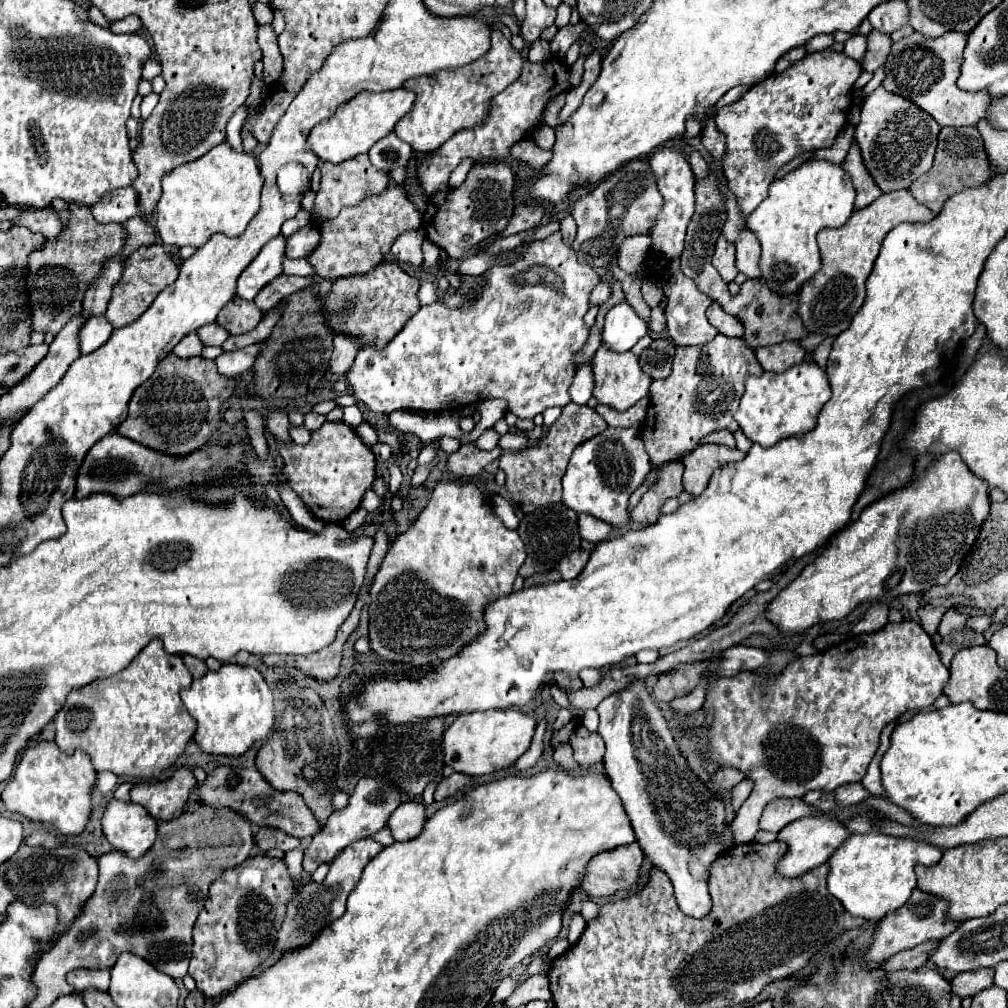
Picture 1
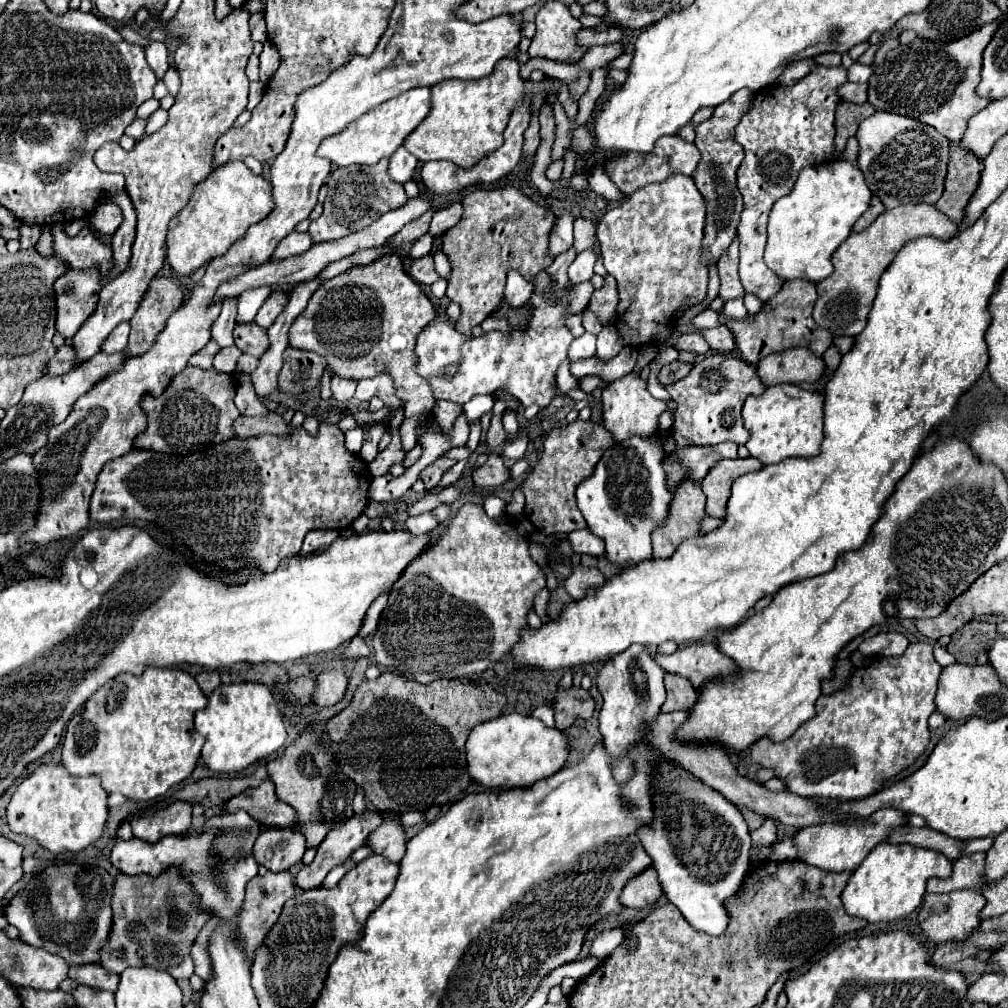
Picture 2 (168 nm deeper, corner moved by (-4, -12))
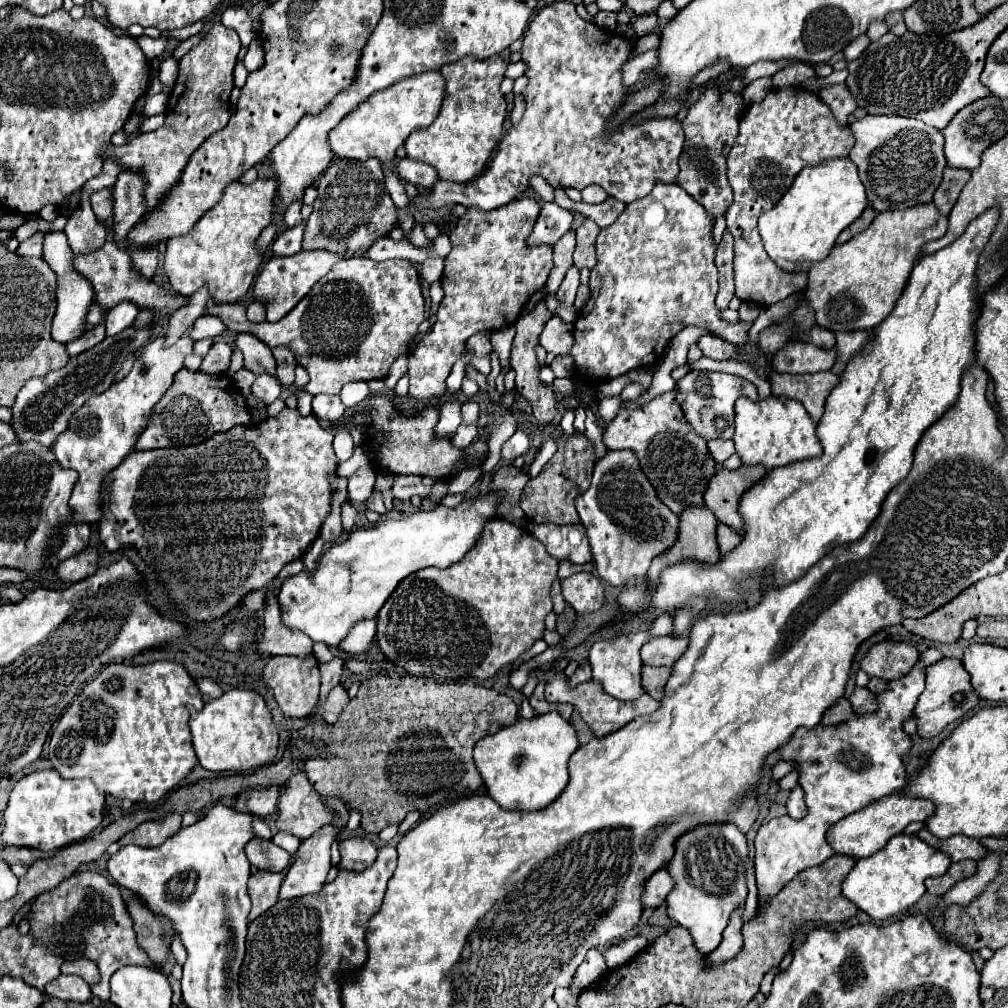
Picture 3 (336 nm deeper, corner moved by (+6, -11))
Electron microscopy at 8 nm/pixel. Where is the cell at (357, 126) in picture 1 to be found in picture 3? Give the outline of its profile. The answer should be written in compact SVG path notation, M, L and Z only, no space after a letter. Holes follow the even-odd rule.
M426 72L412 76L410 80L402 80L400 84L394 84L382 92L376 92L364 104L360 104L350 116L346 116L346 120L342 120L338 128L330 132L332 152L340 158L350 160L394 160L398 146L402 146L414 130L428 128L432 120L438 116L444 100L444 88L446 80L442 72ZM378 136L382 136L382 140Z

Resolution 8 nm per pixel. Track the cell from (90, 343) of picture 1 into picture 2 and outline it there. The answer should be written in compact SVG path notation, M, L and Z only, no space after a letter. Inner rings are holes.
M120 323L120 325L118 325L118 327L116 327L108 337L106 337L106 341L102 343L100 351L102 351L102 353L108 353L108 355L126 351L128 333L130 333L130 325L128 325L128 323Z

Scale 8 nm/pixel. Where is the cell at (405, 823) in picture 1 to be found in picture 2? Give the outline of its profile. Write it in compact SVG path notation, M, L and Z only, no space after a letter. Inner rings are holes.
M400 817L386 819L368 839L368 845L374 849L374 853L386 855L386 859L390 859L392 863L400 863L404 859L406 843L408 835Z

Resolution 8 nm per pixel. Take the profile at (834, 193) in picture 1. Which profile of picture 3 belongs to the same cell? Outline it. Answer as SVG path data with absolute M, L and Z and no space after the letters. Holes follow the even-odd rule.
M830 158L816 166L802 168L782 200L760 216L758 230L768 256L780 268L788 272L808 272L830 254L840 232L848 228L866 206L866 190L858 178L856 164L850 158Z

